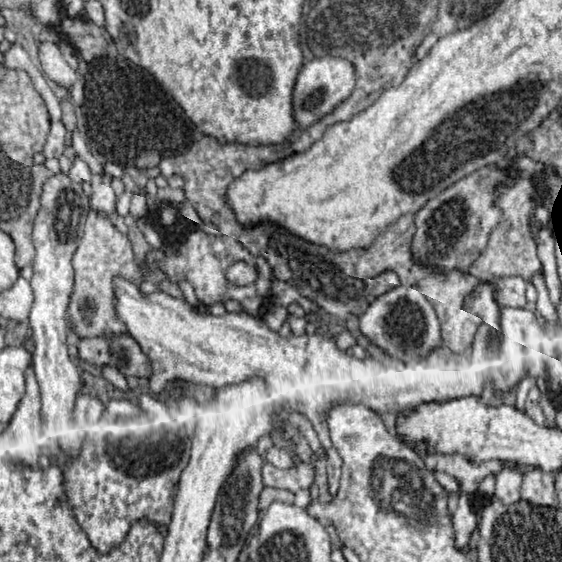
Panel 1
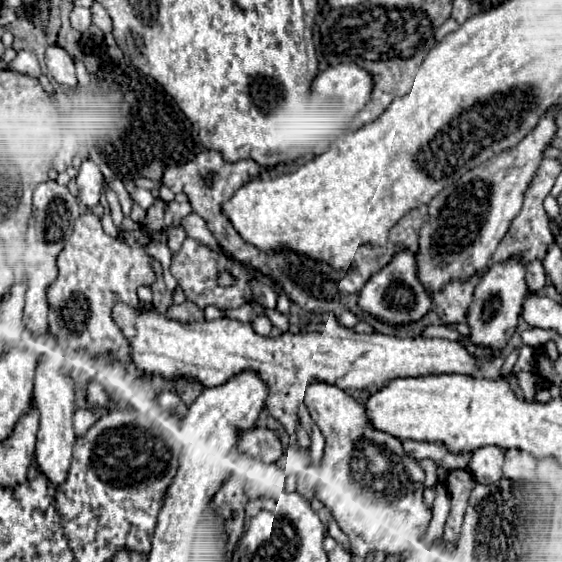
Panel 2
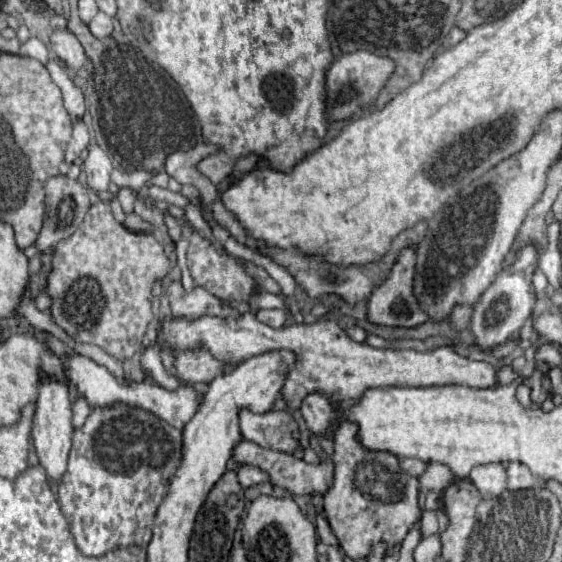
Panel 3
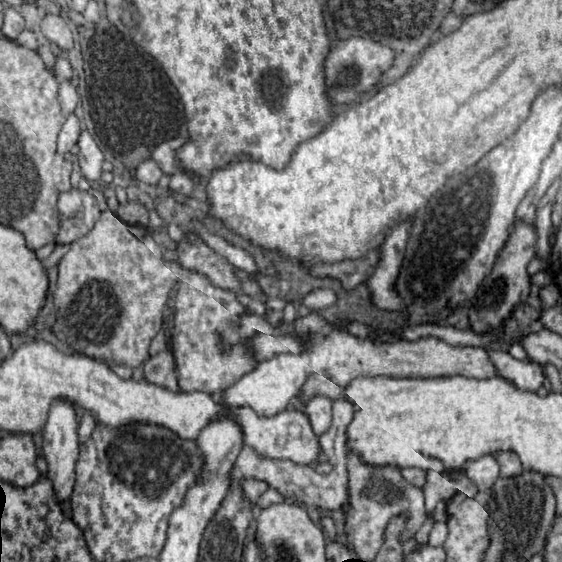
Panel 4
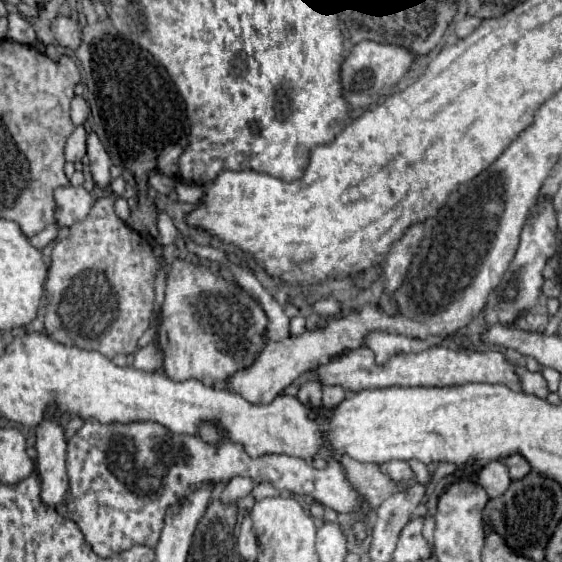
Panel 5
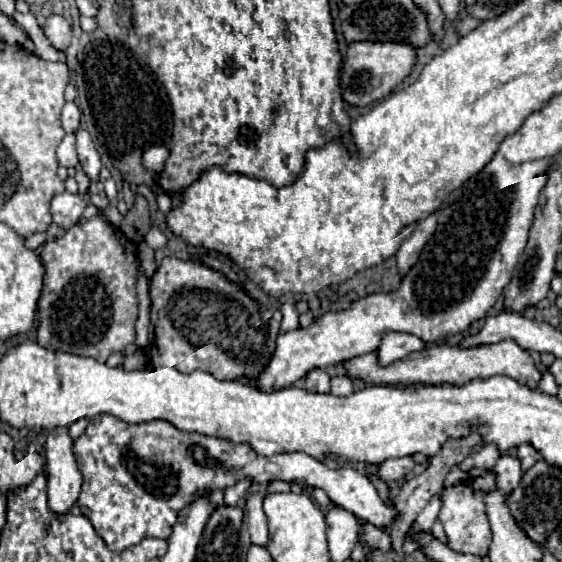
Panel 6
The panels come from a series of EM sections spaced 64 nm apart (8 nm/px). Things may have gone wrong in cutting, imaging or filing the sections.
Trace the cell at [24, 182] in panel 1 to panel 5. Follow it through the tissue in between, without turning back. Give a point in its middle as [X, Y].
[7, 160]

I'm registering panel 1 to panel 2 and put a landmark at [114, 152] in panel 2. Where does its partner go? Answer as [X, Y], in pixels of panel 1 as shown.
[104, 139]

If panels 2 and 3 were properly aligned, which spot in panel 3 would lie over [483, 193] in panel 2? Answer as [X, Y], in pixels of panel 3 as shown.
[485, 208]

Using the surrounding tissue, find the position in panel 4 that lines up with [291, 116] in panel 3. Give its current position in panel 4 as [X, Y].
[282, 108]

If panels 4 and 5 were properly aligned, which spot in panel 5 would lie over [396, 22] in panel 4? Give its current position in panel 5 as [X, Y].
[405, 30]

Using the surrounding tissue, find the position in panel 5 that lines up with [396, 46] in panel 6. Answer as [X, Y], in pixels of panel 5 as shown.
[405, 41]

